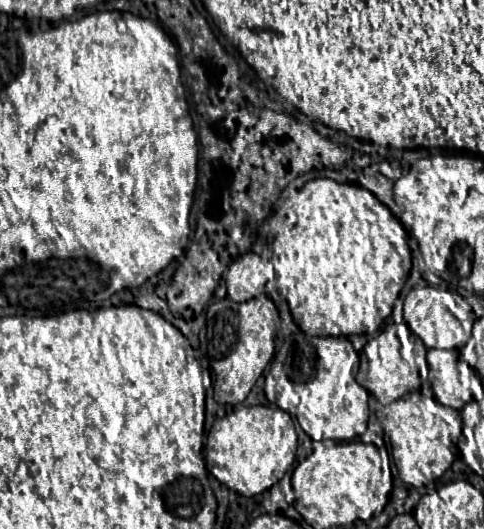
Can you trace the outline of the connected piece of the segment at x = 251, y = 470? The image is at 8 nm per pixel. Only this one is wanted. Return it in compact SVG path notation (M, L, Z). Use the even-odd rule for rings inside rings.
M255 405L237 407L213 423L205 443L205 457L219 483L243 497L253 497L273 487L285 475L287 467L295 461L295 449L297 431L289 413L279 407Z

